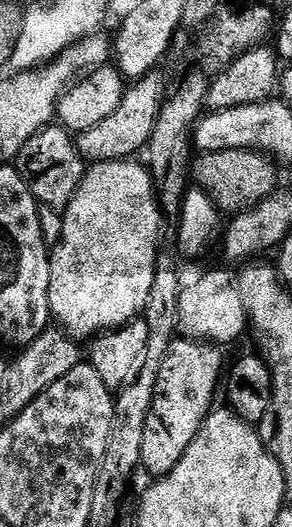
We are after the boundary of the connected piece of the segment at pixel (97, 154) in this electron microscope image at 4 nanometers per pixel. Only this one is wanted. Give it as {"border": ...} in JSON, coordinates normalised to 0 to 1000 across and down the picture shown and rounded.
{"border":[[[531,133],[503,144],[476,144],[452,159],[459,175],[435,173],[411,201],[397,201],[397,209],[384,209],[384,216],[370,216],[356,231],[329,231],[315,247],[264,252],[267,290],[281,294],[284,306],[329,313],[373,304],[438,304],[483,290],[521,262],[538,220],[551,216],[555,199],[575,188],[568,152],[548,139],[551,135]]]}

